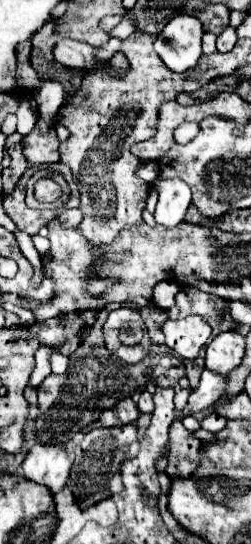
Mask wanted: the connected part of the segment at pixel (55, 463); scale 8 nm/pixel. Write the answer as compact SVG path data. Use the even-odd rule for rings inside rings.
M35 443L29 449L25 461L21 463L19 475L23 475L33 483L41 483L49 487L49 491L55 495L65 487L69 469L71 469L71 459L67 457L65 447L59 447L59 445L47 447L47 445Z

